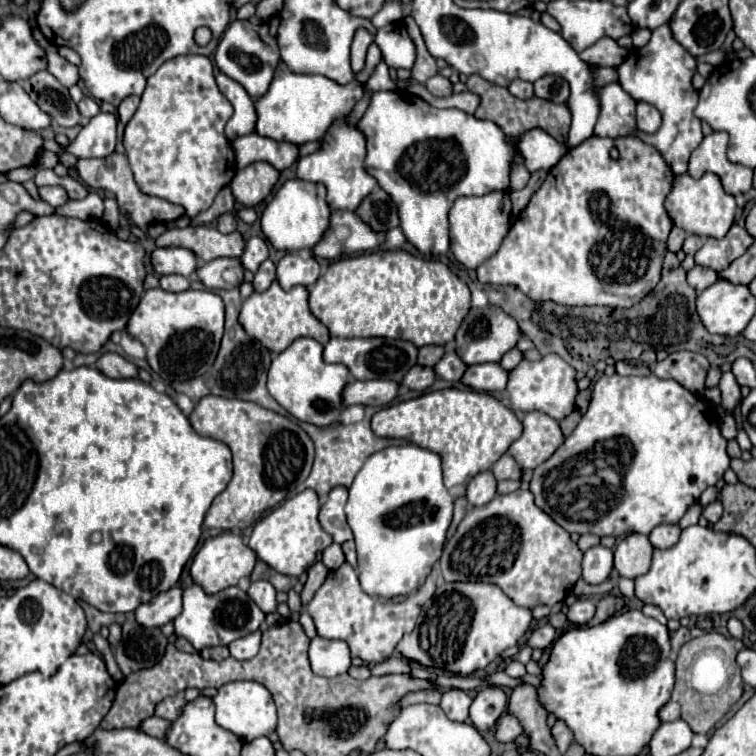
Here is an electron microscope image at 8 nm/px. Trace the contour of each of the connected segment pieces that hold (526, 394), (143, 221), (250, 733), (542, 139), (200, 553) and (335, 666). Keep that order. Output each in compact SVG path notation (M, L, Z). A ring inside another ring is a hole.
M547 354L541 360L529 362L521 360L513 370L509 370L509 380L507 380L507 394L511 402L511 410L521 410L521 412L545 412L547 416L555 418L557 422L563 420L567 414L573 412L575 408L575 398L577 398L577 378L575 378L575 368L567 364L559 354Z
M109 154L105 158L79 158L77 164L75 164L75 170L79 174L79 180L89 186L89 188L95 188L95 190L109 190L117 196L117 204L119 204L119 210L123 214L129 214L131 220L143 228L143 226L151 226L151 224L157 224L157 222L173 222L177 220L179 216L183 216L183 208L177 206L177 204L171 204L167 200L161 200L161 198L155 198L155 196L147 196L143 194L135 180L133 180L133 172L129 168L129 162L127 162L127 156L125 154Z
M229 682L223 684L213 698L217 706L217 724L231 730L243 740L253 740L259 736L269 736L277 728L277 708L271 692L259 682Z
M535 128L521 138L517 150L523 154L527 170L537 172L551 170L569 148L565 144L559 144L555 138L547 136L547 132Z
M225 532L215 538L207 538L203 542L203 546L197 550L197 554L191 562L189 574L191 574L193 582L199 584L207 594L217 594L229 586L237 586L237 582L241 578L247 578L255 566L255 560L257 560L255 552L251 552L251 548L243 544L241 536Z
M317 636L309 646L309 662L311 670L319 676L339 676L349 670L351 654L341 640L323 640Z

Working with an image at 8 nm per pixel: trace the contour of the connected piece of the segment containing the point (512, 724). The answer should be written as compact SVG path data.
M509 712L503 714L501 720L499 720L499 724L497 724L497 728L495 728L497 740L501 740L501 742L513 742L519 734L523 734L521 722L515 716L511 716Z

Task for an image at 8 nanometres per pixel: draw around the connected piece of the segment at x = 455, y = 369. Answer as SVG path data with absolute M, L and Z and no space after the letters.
M447 352L435 366L435 374L443 380L459 380L459 376L463 376L467 364L463 364L463 360L459 360L459 356L455 352Z

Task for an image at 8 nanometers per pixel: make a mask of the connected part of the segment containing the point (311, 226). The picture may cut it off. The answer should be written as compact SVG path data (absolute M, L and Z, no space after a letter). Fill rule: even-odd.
M295 178L295 180L287 180L275 192L273 200L265 206L261 216L261 228L273 248L293 252L293 250L313 248L323 238L329 216L331 216L331 208L327 208L323 184L311 184Z

